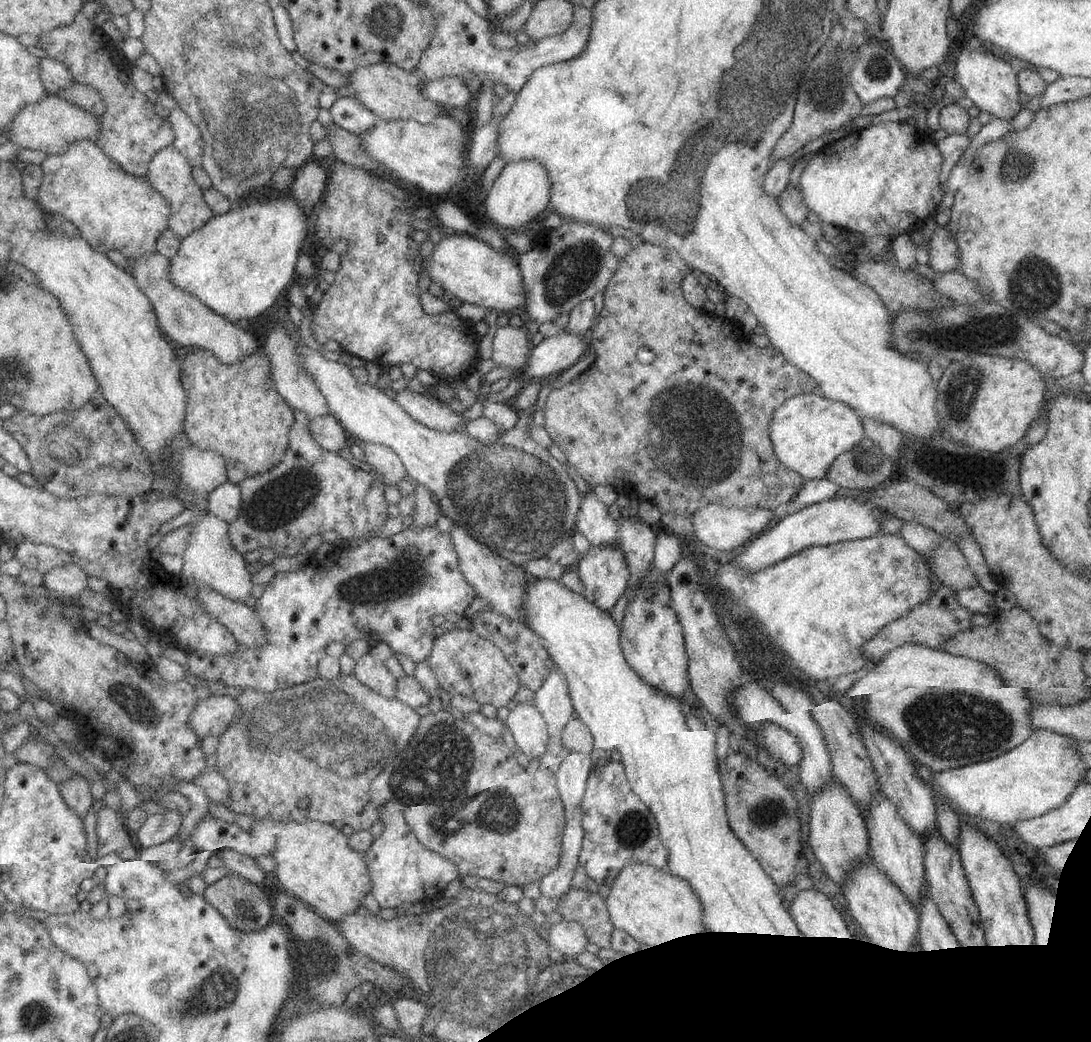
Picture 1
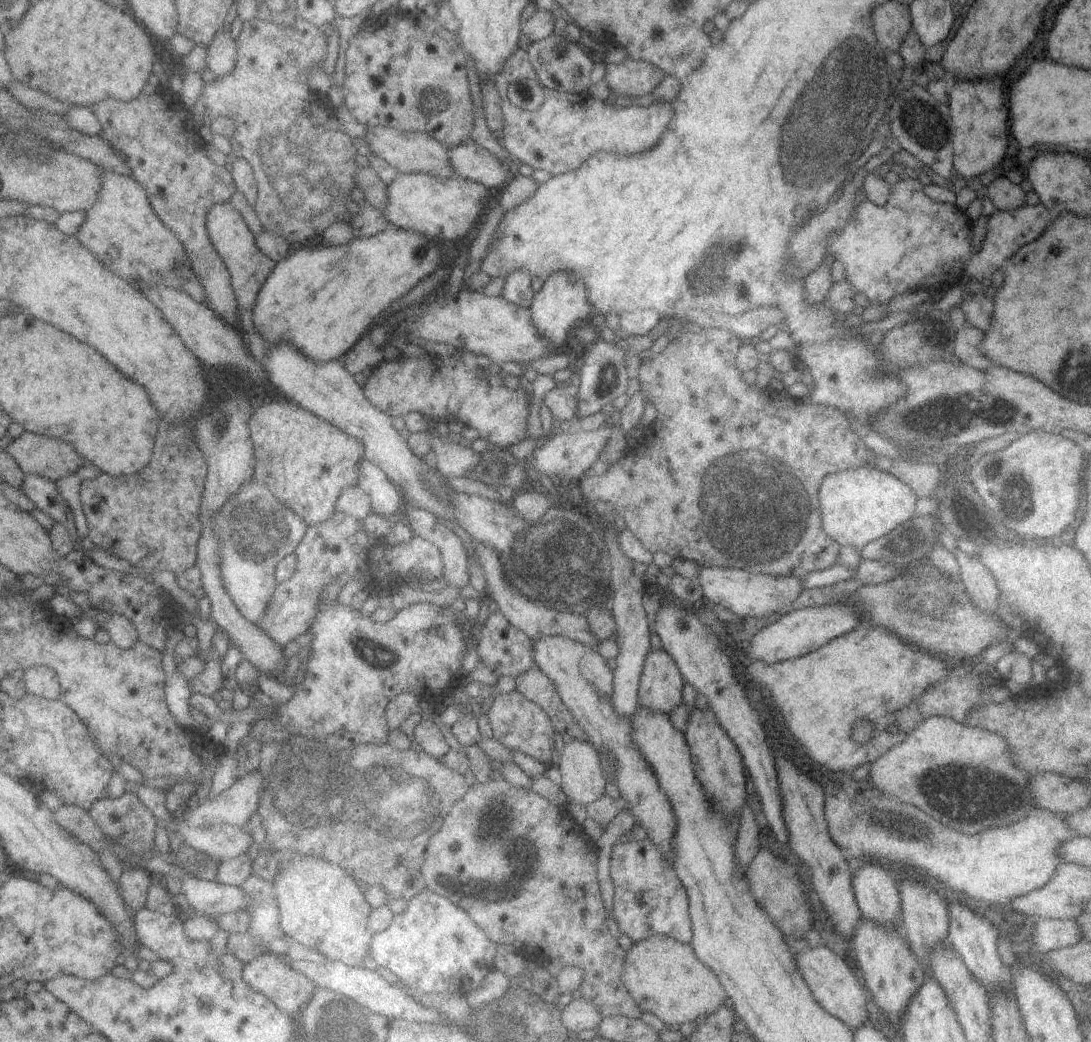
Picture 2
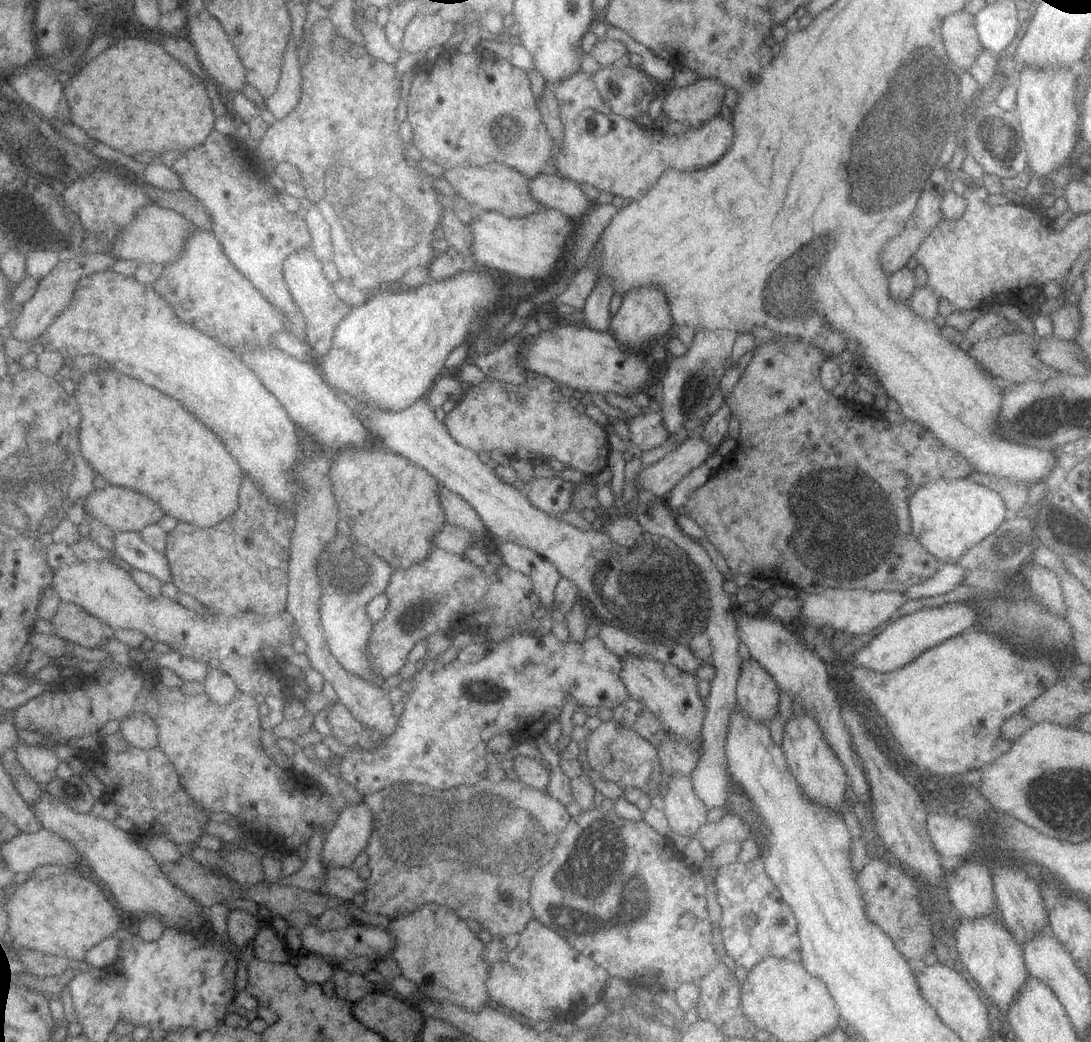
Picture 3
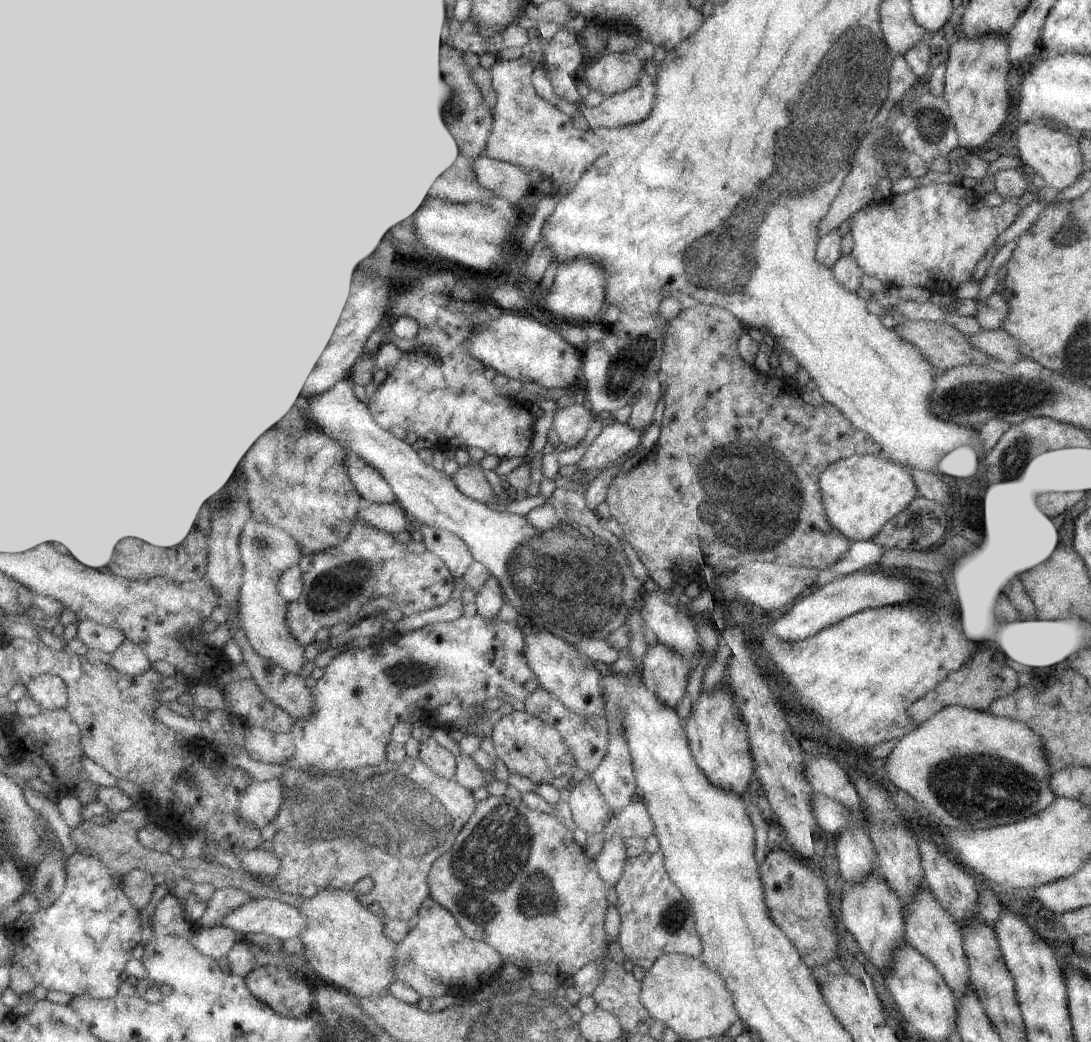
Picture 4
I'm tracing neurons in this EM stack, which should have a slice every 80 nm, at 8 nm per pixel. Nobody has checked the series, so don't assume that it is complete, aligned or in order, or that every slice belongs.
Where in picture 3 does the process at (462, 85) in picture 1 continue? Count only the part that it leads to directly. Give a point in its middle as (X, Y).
(560, 194)

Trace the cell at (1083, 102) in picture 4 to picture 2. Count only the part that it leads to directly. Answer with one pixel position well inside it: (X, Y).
(1056, 107)

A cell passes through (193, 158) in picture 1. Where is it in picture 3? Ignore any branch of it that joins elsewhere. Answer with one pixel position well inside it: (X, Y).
(322, 247)

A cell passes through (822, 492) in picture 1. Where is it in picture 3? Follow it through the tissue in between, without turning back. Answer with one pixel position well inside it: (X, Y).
(951, 576)

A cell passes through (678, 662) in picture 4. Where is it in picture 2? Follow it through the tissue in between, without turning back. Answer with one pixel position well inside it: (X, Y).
(662, 686)

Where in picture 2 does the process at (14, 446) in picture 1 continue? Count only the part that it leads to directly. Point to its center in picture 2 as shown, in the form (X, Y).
(42, 492)

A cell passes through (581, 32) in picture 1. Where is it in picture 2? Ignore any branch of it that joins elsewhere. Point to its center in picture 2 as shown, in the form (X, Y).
(570, 127)

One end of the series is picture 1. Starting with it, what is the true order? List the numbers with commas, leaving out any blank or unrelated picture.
1, 4, 3, 2

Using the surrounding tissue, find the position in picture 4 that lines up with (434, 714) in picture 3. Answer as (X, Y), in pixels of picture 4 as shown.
(342, 691)

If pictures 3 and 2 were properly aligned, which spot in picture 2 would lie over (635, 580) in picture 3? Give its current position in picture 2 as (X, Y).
(545, 554)

